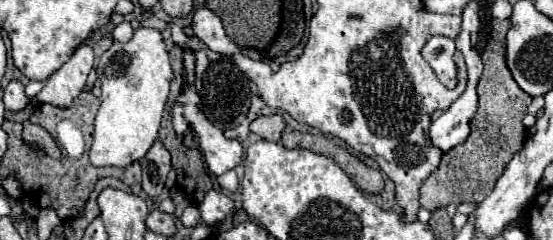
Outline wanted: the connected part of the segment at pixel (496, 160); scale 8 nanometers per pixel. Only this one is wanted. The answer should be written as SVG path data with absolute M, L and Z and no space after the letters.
M492 19L490 39L486 41L486 47L482 51L484 71L478 83L480 107L478 107L476 117L472 119L472 133L464 143L444 153L440 167L420 187L420 203L428 211L448 207L450 203L456 203L456 205L458 203L480 203L494 189L496 179L506 169L514 153L522 149L528 137L528 131L522 125L522 119L528 113L528 105L532 103L532 99L528 93L524 93L516 85L506 65L504 33L508 33L508 29L510 29L510 19L506 21Z

